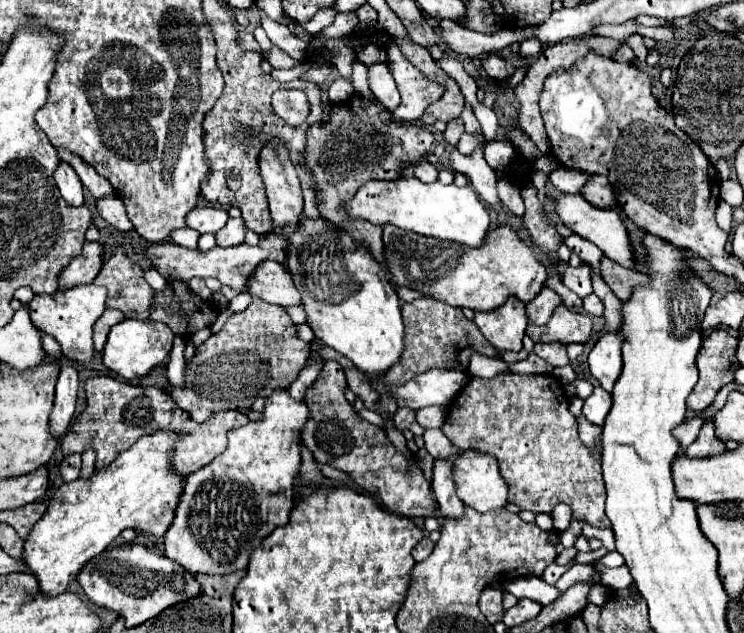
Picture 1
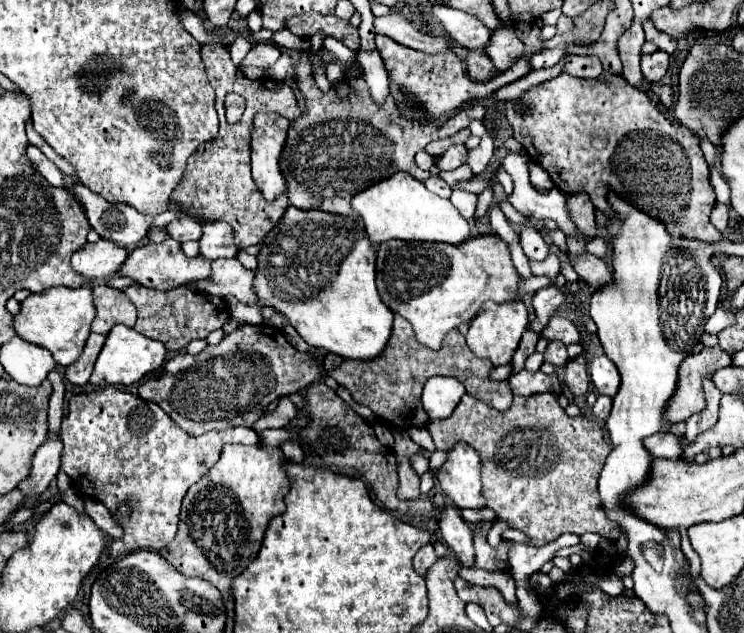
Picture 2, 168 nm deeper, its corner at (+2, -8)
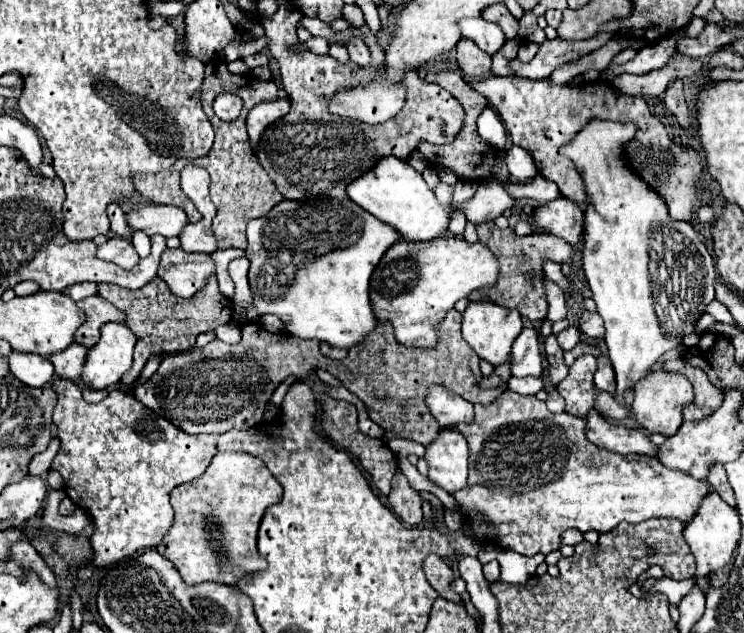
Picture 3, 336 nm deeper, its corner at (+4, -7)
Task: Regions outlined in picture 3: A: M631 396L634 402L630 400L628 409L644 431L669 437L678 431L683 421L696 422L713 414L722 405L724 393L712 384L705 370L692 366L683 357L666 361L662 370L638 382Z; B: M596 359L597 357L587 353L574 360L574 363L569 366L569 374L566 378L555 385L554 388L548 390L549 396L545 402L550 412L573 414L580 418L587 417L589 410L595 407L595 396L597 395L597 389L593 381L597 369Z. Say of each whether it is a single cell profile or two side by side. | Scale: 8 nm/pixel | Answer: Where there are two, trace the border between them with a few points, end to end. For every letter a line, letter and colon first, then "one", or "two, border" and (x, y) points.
A: two, border (663, 369), (681, 373), (693, 387), (693, 399), (682, 410), (683, 420)
B: two, border (553, 388), (564, 400), (566, 412)

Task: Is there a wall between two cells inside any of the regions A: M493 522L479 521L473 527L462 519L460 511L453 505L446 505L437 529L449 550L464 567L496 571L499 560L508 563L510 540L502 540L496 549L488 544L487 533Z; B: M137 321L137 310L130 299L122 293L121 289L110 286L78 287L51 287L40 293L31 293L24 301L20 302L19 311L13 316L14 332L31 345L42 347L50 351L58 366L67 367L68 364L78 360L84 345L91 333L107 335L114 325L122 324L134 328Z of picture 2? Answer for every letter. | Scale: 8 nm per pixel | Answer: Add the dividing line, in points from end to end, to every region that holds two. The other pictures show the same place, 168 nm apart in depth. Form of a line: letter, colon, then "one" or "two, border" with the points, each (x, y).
A: two, border (472, 527), (473, 546), (474, 565)
B: two, border (91, 289), (95, 311), (89, 326), (91, 332)

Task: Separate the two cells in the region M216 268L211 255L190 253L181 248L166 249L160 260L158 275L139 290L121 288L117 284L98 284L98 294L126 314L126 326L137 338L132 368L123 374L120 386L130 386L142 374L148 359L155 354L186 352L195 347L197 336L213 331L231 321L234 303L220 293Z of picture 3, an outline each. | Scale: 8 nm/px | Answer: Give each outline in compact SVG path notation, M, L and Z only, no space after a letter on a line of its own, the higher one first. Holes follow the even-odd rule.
M181 248L163 251L158 271L170 291L181 298L197 294L215 274L215 263L211 255L190 253Z
M160 277L139 290L121 288L117 284L98 284L98 294L106 301L126 314L126 326L137 338L133 353L132 368L123 374L120 386L130 386L142 374L148 359L155 354L172 354L186 352L195 347L197 336L204 332L213 331L216 327L231 321L234 313L234 303L220 293L217 277L209 278L206 286L190 298L181 298L168 288Z

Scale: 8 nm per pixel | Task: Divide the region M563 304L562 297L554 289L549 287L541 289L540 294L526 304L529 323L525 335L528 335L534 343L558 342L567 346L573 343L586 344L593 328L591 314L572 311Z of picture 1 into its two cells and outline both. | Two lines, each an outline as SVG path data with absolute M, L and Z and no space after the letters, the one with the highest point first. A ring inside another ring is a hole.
M544 287L541 289L540 294L536 295L530 303L526 304L529 322L539 325L546 324L552 316L552 312L556 310L556 307L563 304L562 297L554 289Z
M566 305L556 307L549 321L544 325L529 322L525 335L534 343L558 342L564 345L586 344L592 331L592 316L575 312Z

